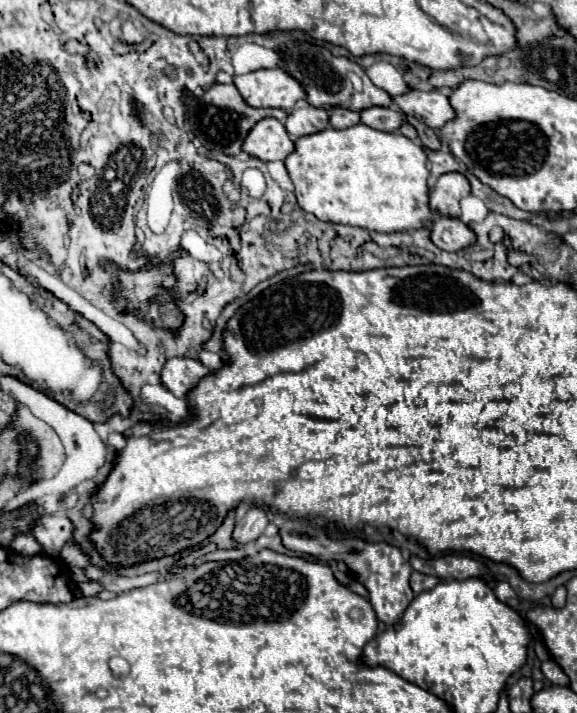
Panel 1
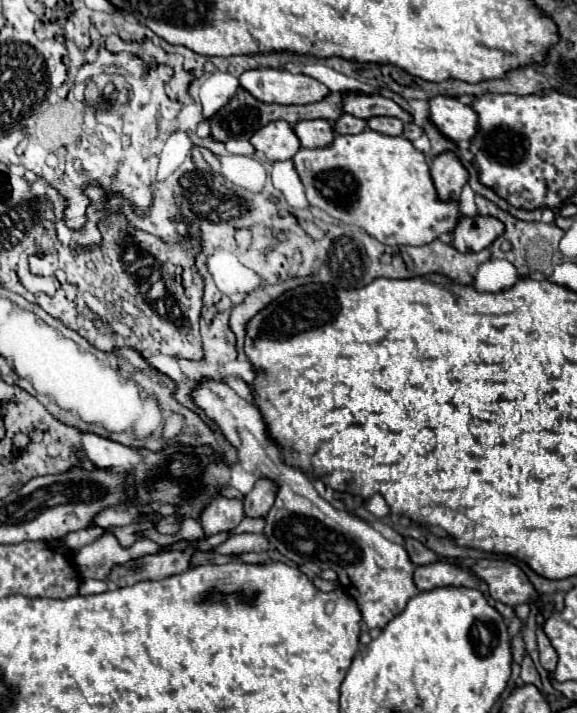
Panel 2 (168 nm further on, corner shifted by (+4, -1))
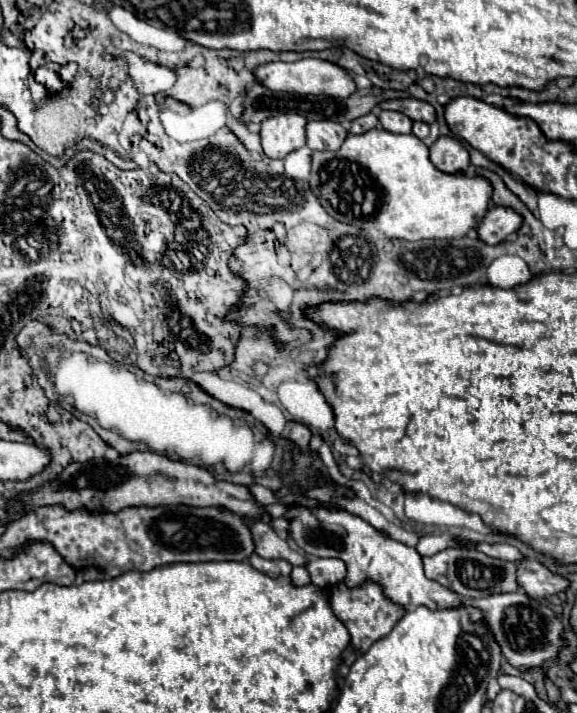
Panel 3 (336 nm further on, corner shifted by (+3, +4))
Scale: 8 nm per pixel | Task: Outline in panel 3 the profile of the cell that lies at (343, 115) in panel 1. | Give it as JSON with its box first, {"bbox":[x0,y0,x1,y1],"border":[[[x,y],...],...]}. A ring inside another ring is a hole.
{"bbox":[351,112,379,134],"border":[[[371,112],[371,114],[365,114],[365,116],[361,116],[361,118],[357,118],[353,124],[351,124],[351,134],[363,134],[363,132],[367,132],[367,130],[371,130],[371,128],[375,128],[379,124],[379,120],[377,120],[377,116]]]}

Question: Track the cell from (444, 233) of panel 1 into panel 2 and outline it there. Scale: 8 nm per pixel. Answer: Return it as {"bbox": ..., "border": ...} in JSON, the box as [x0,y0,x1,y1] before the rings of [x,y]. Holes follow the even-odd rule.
{"bbox":[452,217,504,253],"border":[[[460,217],[452,231],[452,247],[456,247],[460,253],[482,251],[502,231],[504,225],[494,217]]]}

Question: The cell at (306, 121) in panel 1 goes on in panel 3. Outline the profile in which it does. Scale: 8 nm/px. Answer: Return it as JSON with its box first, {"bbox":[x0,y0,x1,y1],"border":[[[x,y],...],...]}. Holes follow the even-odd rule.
{"bbox":[307,120,347,150],"border":[[[331,120],[307,124],[307,146],[311,150],[339,150],[347,138],[347,130]]]}

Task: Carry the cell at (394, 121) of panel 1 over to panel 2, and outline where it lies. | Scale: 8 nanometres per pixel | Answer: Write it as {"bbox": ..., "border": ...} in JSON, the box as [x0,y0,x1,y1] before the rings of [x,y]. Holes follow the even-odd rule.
{"bbox":[366,117,402,135],"border":[[[372,117],[366,121],[370,129],[384,135],[402,135],[402,121],[396,117]]]}

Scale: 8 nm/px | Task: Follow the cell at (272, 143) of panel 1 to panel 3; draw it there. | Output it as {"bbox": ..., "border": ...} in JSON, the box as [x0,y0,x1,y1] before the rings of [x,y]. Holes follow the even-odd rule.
{"bbox":[261,114,307,158],"border":[[[277,114],[263,122],[261,142],[269,158],[285,158],[289,152],[305,146],[307,118],[301,114]]]}

